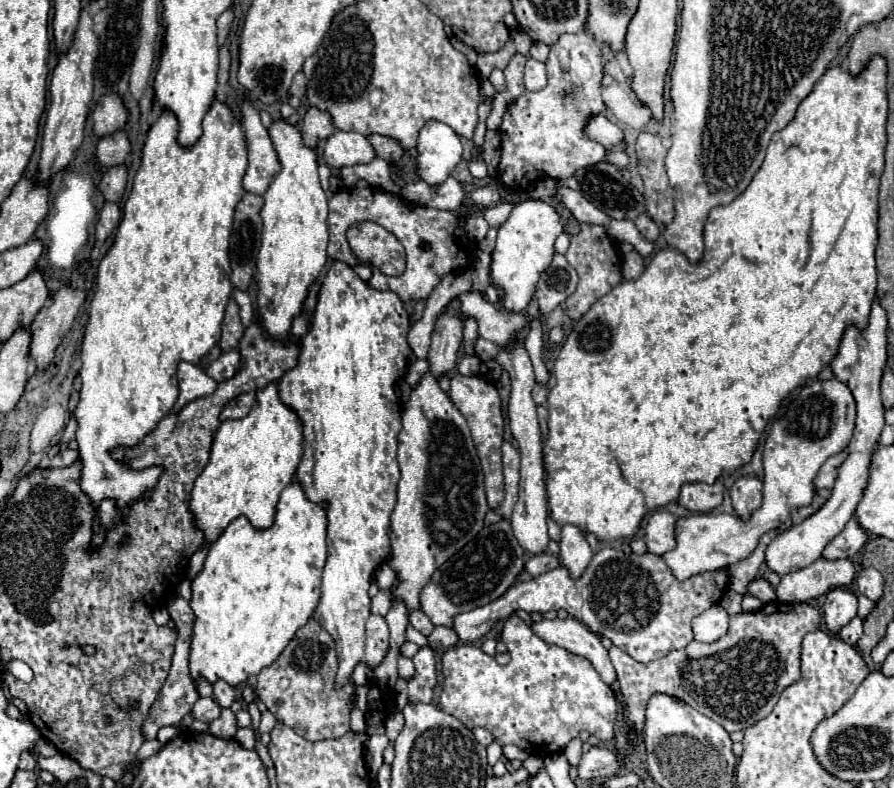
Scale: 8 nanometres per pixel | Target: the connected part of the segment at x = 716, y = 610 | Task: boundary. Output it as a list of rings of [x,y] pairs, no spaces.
[[[711,606],[693,618],[693,634],[699,642],[715,642],[727,634],[727,618],[729,614],[723,606]]]

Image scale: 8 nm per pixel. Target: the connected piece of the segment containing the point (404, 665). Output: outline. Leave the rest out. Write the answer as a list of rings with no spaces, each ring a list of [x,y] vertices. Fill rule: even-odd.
[[[399,652],[399,676],[405,678],[405,680],[409,680],[409,678],[413,676],[413,672],[415,672],[415,668],[413,668],[411,658],[407,658],[407,656],[403,656],[403,654]]]

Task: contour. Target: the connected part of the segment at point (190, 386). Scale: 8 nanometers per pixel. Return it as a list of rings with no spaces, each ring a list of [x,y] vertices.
[[[179,362],[179,398],[173,406],[173,412],[181,412],[181,408],[201,396],[213,394],[217,382],[205,374],[205,370],[191,362]]]

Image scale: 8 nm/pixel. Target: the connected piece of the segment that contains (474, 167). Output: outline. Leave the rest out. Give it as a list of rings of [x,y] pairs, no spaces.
[[[477,154],[471,156],[471,162],[469,162],[469,170],[475,178],[487,178],[487,166],[483,162],[483,158],[479,158]]]

